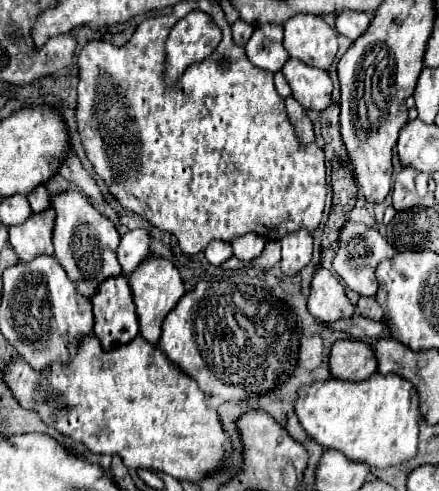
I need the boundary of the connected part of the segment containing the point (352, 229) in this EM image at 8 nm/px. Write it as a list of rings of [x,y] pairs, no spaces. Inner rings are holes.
[[[348,220],[342,230],[340,230],[340,238],[338,238],[338,250],[334,254],[332,266],[336,276],[354,292],[358,292],[360,296],[374,296],[378,290],[378,280],[376,280],[376,266],[384,260],[384,258],[392,258],[396,254],[396,250],[386,242],[386,238],[376,230],[370,228],[366,224],[360,222],[352,222]],[[360,238],[364,238],[364,242],[368,242],[368,250],[360,250]]]

